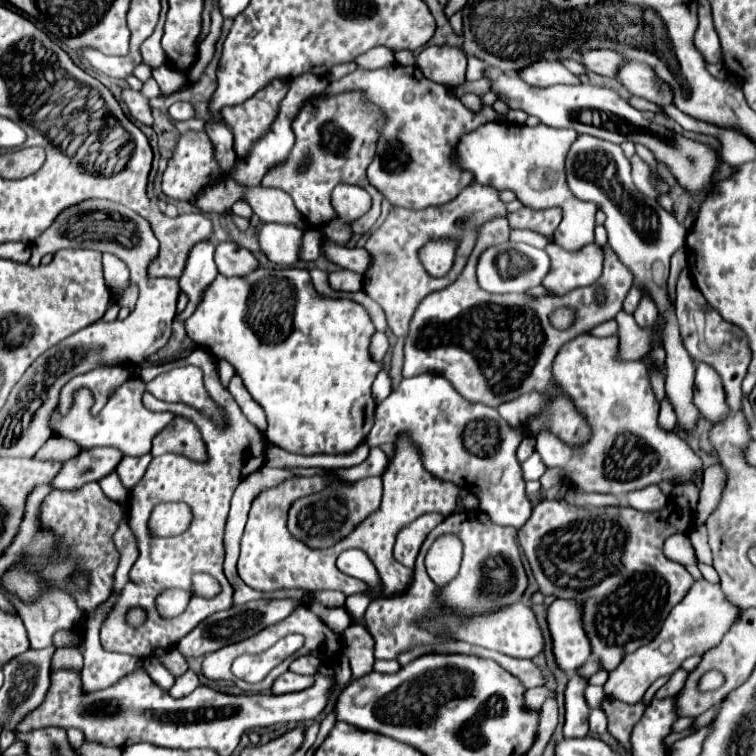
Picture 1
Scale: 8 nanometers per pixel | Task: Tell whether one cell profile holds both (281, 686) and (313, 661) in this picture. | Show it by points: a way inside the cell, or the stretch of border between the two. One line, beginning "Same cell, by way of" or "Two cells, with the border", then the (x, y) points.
Two cells, with the border (288, 671), (296, 672), (300, 675), (315, 677)

